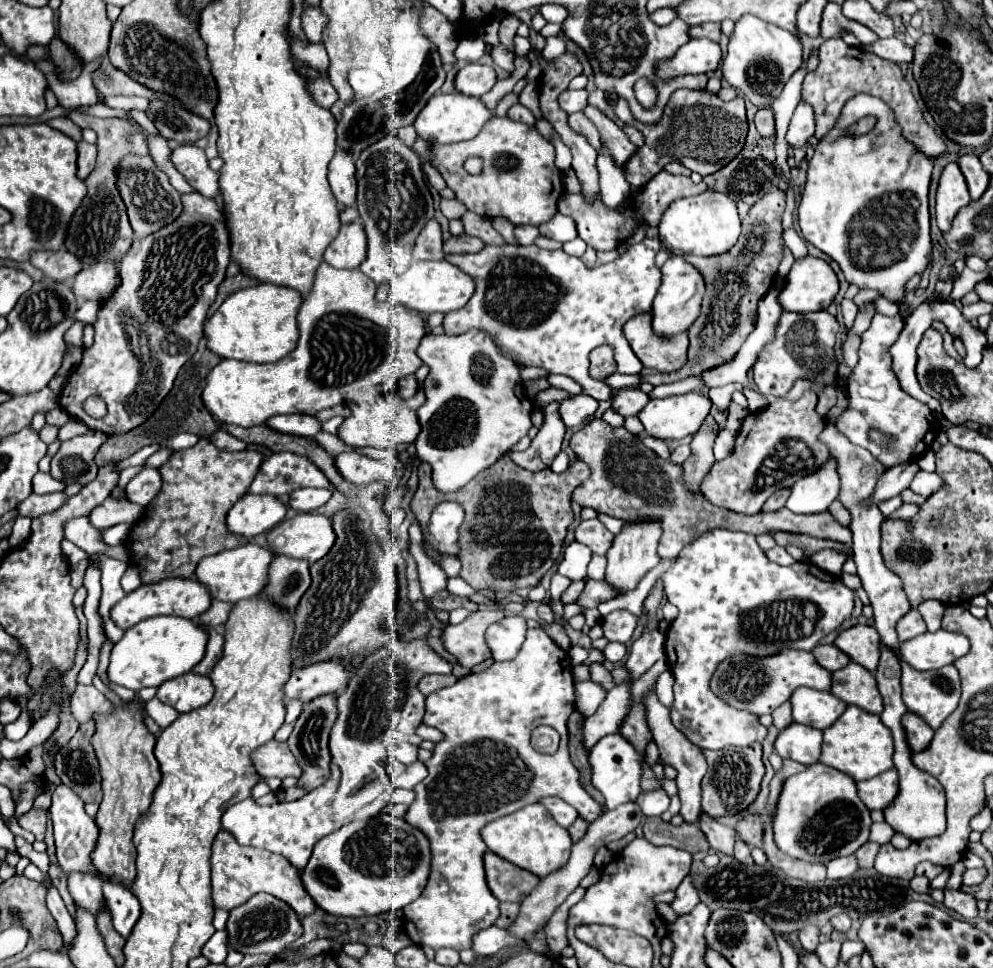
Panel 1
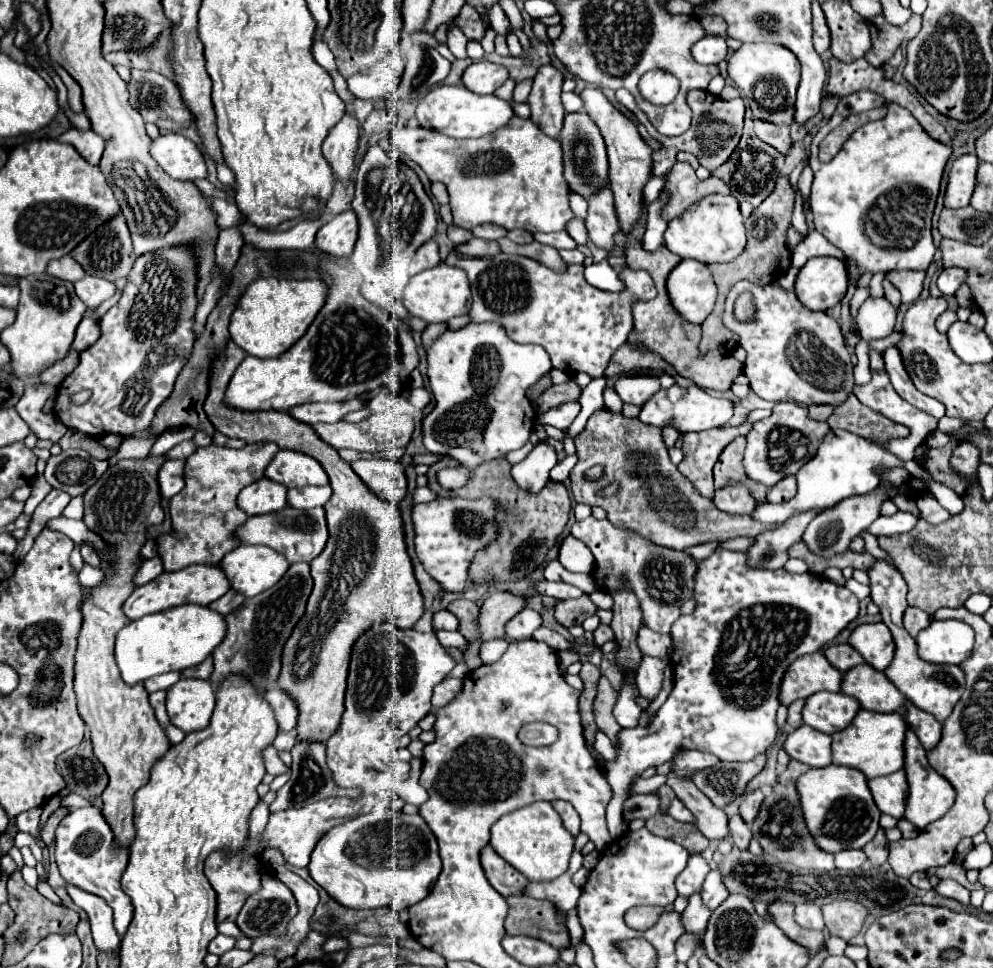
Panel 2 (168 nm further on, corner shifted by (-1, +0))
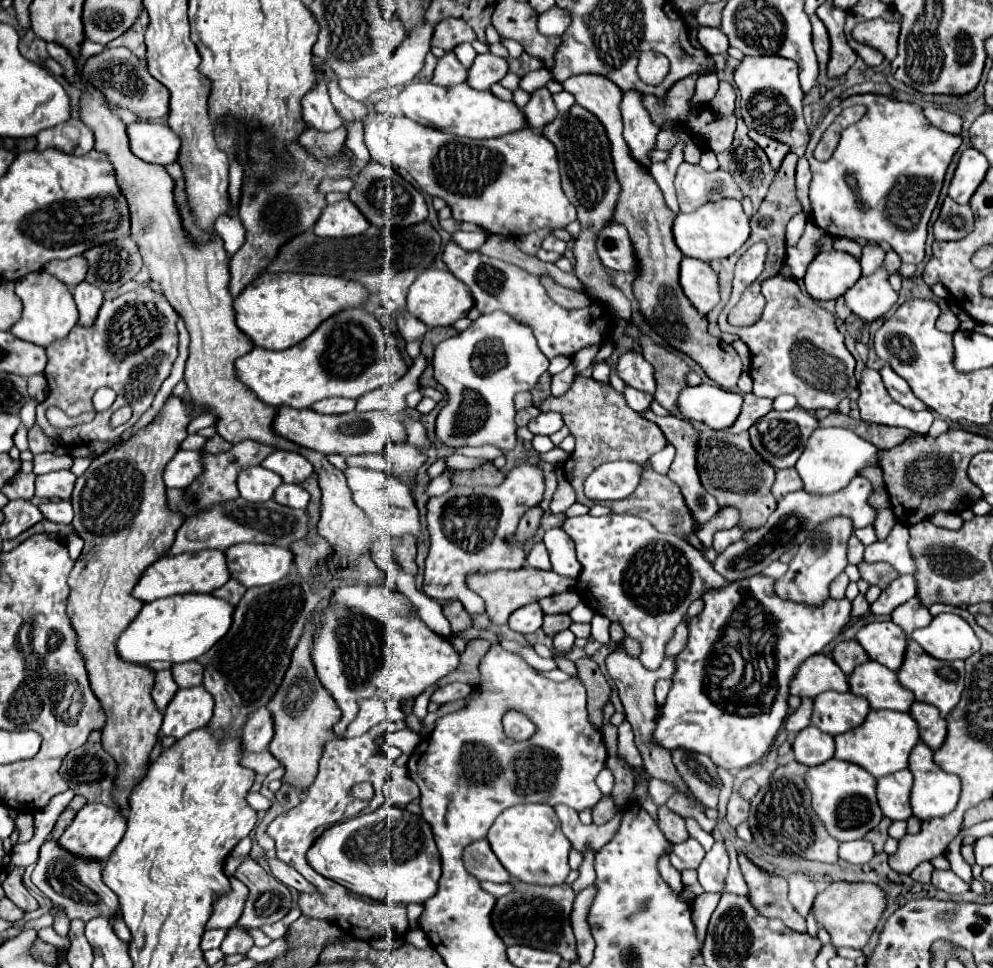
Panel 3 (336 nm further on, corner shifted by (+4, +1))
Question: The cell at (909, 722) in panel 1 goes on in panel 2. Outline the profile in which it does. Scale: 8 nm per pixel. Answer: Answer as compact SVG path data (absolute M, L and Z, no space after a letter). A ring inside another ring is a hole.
M908 704L906 708L906 722L914 730L914 734L920 738L922 746L926 750L932 750L940 738L942 738L942 724L928 712L916 708L914 704Z

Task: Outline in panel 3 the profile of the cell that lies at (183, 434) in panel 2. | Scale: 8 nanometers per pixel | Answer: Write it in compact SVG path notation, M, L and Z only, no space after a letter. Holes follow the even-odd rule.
M197 415L197 417L187 425L187 433L193 435L193 433L197 433L199 429L211 427L211 425L215 425L215 417L213 417L213 415Z

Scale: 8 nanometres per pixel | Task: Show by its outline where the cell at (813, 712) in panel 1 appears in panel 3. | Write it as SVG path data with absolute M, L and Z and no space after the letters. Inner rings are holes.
M821 693L813 701L811 723L823 733L839 735L859 727L869 713L865 697L853 693Z

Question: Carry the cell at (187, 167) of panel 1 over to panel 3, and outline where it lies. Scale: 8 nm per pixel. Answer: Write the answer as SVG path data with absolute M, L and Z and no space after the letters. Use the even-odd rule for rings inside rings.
M137 121L127 125L127 133L131 135L131 151L139 159L155 165L169 165L177 161L181 139L167 125Z

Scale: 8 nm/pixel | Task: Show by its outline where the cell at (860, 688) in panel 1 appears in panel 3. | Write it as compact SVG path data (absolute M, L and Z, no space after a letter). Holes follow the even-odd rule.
M867 661L853 669L849 675L849 691L865 697L871 709L909 711L915 701L913 693L899 685L897 675L875 661Z

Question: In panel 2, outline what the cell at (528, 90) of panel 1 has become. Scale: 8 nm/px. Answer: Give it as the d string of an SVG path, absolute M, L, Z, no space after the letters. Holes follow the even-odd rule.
M530 78L518 82L516 88L514 88L514 94L512 94L512 102L526 102L530 90L532 90L532 80Z

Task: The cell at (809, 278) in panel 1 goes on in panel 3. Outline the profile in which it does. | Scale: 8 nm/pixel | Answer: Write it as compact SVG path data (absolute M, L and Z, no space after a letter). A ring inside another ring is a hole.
M823 251L819 253L803 277L807 293L815 301L837 299L861 277L859 261L843 251Z

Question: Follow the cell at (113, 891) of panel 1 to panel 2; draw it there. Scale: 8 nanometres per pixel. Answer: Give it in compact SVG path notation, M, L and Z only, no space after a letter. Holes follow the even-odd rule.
M86 806L72 810L56 830L56 864L66 880L80 890L96 894L108 902L114 910L114 928L122 936L132 920L132 902L130 896L120 888L120 876L128 864L128 848L118 848L114 844L114 834L108 822L102 816L102 810L96 806Z

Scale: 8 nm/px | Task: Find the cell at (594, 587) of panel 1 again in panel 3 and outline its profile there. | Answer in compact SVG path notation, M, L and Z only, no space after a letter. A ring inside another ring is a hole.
M559 613L559 615L545 615L545 619L543 619L543 629L545 629L547 635L553 637L553 635L557 635L559 631L569 629L571 623L573 623L571 617L565 615L565 613Z

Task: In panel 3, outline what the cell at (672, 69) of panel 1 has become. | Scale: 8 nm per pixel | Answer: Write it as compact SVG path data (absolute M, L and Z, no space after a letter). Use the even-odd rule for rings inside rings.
M701 27L697 37L699 37L699 45L701 45L707 53L711 53L711 55L715 55L715 53L725 53L727 47L729 47L729 41L727 41L727 37L725 37L725 33L723 33L721 29Z

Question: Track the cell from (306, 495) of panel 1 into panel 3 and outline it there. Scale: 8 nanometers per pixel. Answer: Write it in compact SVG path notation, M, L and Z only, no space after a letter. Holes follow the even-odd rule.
M283 483L275 491L273 499L279 501L281 505L287 505L287 507L293 507L293 509L305 509L309 505L309 501L311 501L311 495L301 485L287 485L287 483Z

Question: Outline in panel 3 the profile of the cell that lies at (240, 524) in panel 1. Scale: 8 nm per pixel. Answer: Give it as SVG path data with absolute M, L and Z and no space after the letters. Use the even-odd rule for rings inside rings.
M261 465L241 471L241 475L237 479L241 497L251 503L263 503L263 501L273 499L275 491L281 483L283 481L277 473L271 473L269 469L263 469Z

